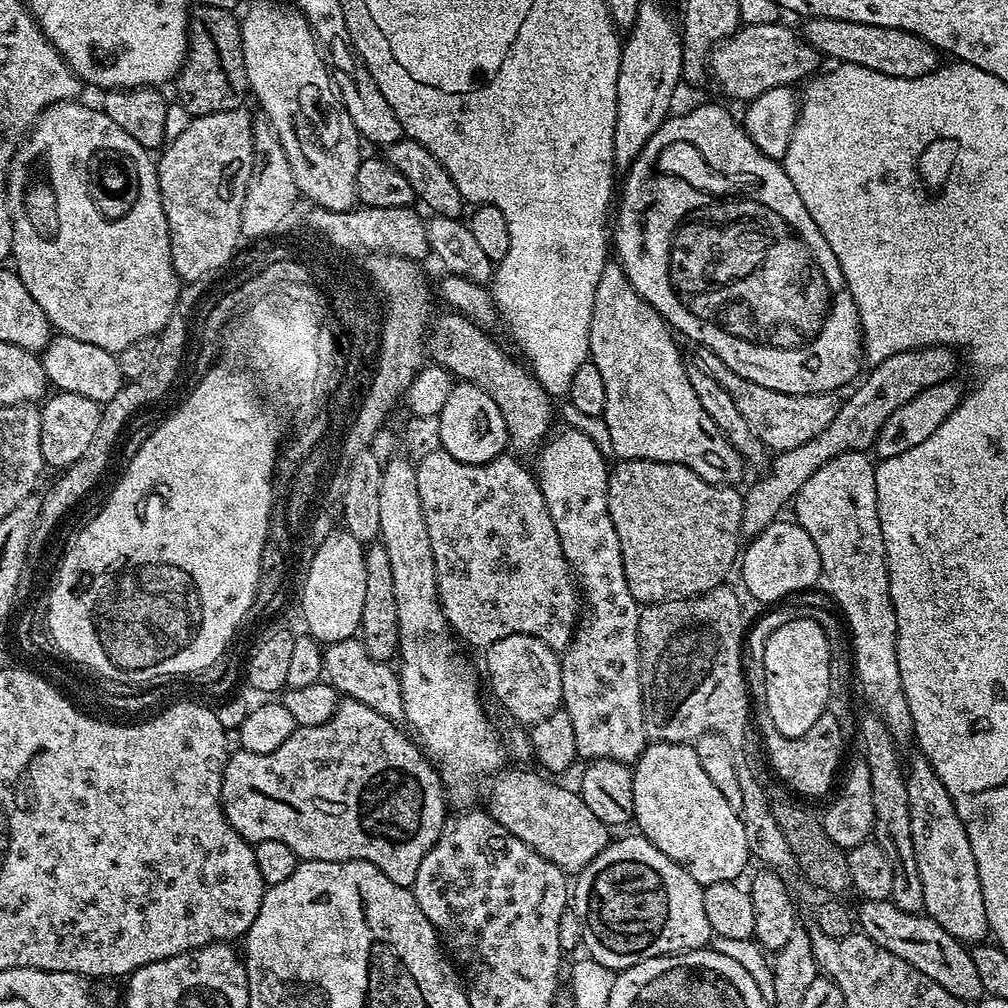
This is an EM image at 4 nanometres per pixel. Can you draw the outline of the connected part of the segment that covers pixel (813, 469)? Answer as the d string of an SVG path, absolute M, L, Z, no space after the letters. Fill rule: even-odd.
M935 344L933 348L915 348L902 354L894 354L875 365L871 369L872 373L868 377L865 375L851 389L853 392L849 394L848 400L846 396L838 414L834 414L834 422L830 422L830 426L826 426L822 434L810 438L810 442L802 442L802 446L794 446L794 450L778 452L771 457L770 467L767 469L769 472L749 492L743 493L741 537L757 536L759 532L766 530L766 526L775 524L783 513L780 511L783 510L784 503L787 500L789 503L796 492L802 490L806 478L810 478L810 474L818 474L818 470L822 470L826 462L838 458L838 454L843 452L864 452L871 449L876 443L878 432L882 430L882 426L886 426L886 420L890 418L890 414L894 414L894 410L898 410L898 406L906 406L906 402L910 402L910 398L918 398L922 390L938 382L951 380L957 375L956 356L953 349Z

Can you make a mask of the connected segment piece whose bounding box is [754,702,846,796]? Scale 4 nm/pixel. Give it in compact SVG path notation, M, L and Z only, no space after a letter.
M763 702L757 703L754 708L754 724L760 727L760 732L764 735L764 748L768 751L768 760L772 763L772 768L797 792L800 796L824 796L828 792L828 787L832 784L832 779L836 776L836 767L840 764L840 751L846 744L846 738L842 734L842 730L838 726L838 722L834 722L834 714L828 711L822 714L822 718L818 718L818 722L814 726L810 726L810 730L806 730L806 734L802 734L798 738L786 738L782 734L778 734L778 726L774 726L774 721L770 719L770 714L766 710Z

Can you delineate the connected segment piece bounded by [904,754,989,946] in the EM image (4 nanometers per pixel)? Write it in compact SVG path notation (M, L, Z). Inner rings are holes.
M922 754L907 761L904 781L910 798L910 830L914 834L914 862L918 862L918 878L922 878L924 912L946 934L965 946L975 946L989 935L988 919L982 902L982 882L978 882L978 862L974 862L970 838L962 818L958 818L956 801Z

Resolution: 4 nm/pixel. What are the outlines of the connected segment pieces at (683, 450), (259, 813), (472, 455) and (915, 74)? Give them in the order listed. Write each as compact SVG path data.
M619 262L605 263L602 278L598 278L598 290L594 290L594 310L590 318L588 354L590 363L598 366L599 372L602 374L602 382L606 382L606 406L604 407L602 423L608 427L608 440L612 443L613 450L617 452L617 457L620 460L653 460L654 462L681 464L694 470L694 474L698 474L698 478L711 484L739 485L741 483L739 480L743 478L744 471L746 471L744 459L738 454L738 450L734 450L734 446L730 446L730 442L722 434L722 430L718 430L718 426L714 426L714 418L710 418L710 414L706 414L706 410L702 410L702 406L698 402L698 394L694 394L694 386L690 386L690 378L686 378L686 370L684 369L686 360L685 357L680 357L680 348L676 345L675 339L677 340L677 337L669 328L668 323L660 317L658 310L654 310L654 306L650 306L630 286L630 278L626 278Z
M344 698L322 726L297 726L294 734L270 754L233 751L224 768L220 795L230 826L253 846L267 840L286 842L301 861L365 860L378 866L390 882L412 888L422 858L426 858L440 837L446 819L446 793L432 761L424 755L419 743L400 727L397 721L378 714L378 710Z
M453 383L450 398L442 406L440 417L440 447L450 458L467 464L485 464L509 447L508 427L502 422L502 410L494 406L494 398L473 384Z
M825 16L809 19L802 35L811 48L821 57L841 64L866 66L866 70L878 70L878 74L890 74L890 78L918 78L941 67L941 53L926 38L910 30L898 30L890 26L870 26L862 22L835 20Z

